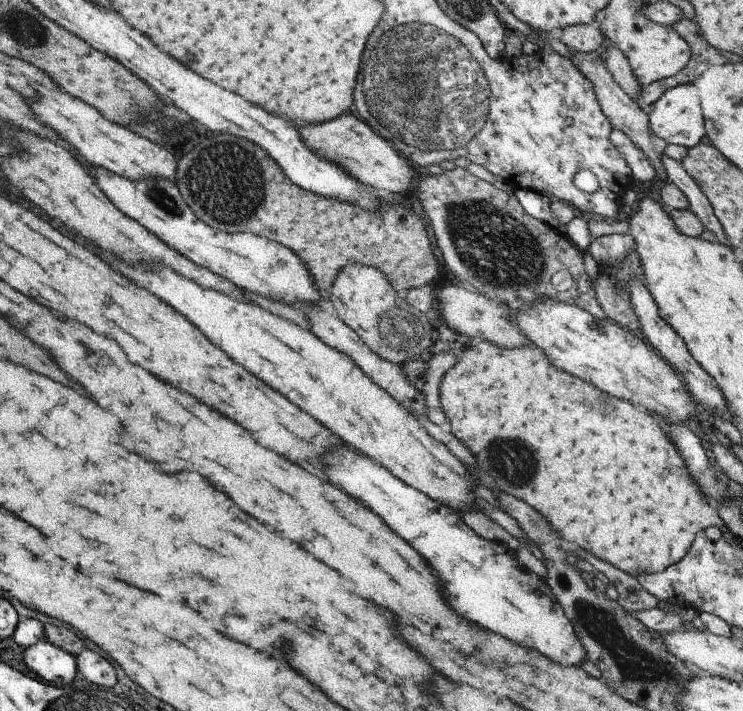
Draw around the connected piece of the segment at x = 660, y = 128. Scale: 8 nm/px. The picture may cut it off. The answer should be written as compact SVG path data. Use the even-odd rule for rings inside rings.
M686 83L668 89L655 103L654 112L649 114L651 131L668 144L687 148L700 144L706 134L705 120L701 108L700 92L694 83Z

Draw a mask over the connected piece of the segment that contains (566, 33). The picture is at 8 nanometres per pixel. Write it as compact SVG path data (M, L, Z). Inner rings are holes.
M594 23L567 26L557 36L568 49L580 52L598 51L606 42L603 32Z

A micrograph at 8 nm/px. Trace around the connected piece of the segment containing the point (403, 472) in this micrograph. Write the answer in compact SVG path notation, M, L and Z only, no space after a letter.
M116 262L118 264L118 270L122 272L122 274L126 274L132 282L138 282L138 286L142 286L142 288L146 288L146 290L150 290L150 292L154 292L154 294L158 294L158 298L162 298L164 302L170 302L170 306L174 306L176 310L182 310L182 314L186 314L186 318L190 318L190 322L194 322L194 326L198 326L204 334L206 334L206 338L210 340L210 342L214 342L216 346L220 346L234 362L238 362L238 364L242 364L248 372L252 372L254 376L258 376L258 378L262 378L266 384L270 384L274 390L278 390L280 394L284 394L292 404L296 404L300 410L304 410L304 412L308 412L312 418L316 418L316 420L320 420L326 428L330 428L332 433L336 434L336 436L340 436L346 444L350 444L350 446L354 446L358 452L362 452L362 454L366 455L368 458L371 458L373 461L382 465L384 468L387 468L394 476L397 476L400 480L403 480L407 485L413 486L415 489L422 491L424 494L427 494L431 499L442 503L443 505L449 506L452 510L458 511L460 514L464 514L468 510L478 510L476 507L476 501L474 496L474 489L480 484L468 471L465 467L465 464L458 459L454 454L450 453L450 450L444 445L444 443L434 439L423 425L420 425L418 419L406 409L392 396L388 395L387 392L380 388L376 383L372 382L371 378L360 368L358 367L355 362L345 354L341 354L338 350L329 347L325 342L322 342L314 333L310 332L309 330L303 329L299 327L297 324L293 322L288 322L286 319L280 318L278 315L272 314L269 310L263 309L260 305L256 305L252 302L244 302L239 301L238 299L233 299L232 297L226 296L225 294L218 294L215 290L206 290L206 288L200 288L198 284L194 284L194 282L190 282L190 280L186 280L186 278L182 278L182 276L178 276L178 273L175 270L172 270L170 267L158 267L160 268L160 272L154 272L154 270L146 270L144 266L153 266L153 265L144 265L143 263L138 264L138 268L130 268L130 266L126 266L126 264L122 264L122 262Z

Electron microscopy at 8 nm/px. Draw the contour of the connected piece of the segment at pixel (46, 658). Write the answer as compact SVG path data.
M45 638L23 652L24 662L38 678L52 685L64 686L76 678L76 658Z

